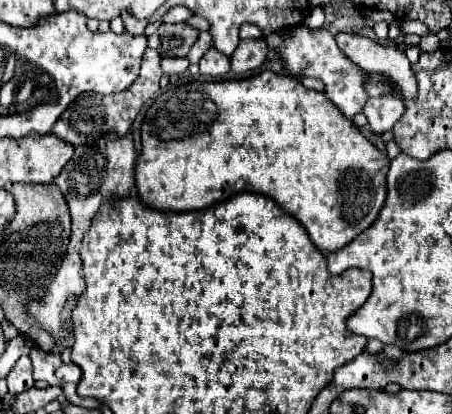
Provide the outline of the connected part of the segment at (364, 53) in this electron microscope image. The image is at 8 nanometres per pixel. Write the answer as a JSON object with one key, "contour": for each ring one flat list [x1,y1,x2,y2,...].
{"contour":[[338,33,336,43,344,55,358,63,358,67,390,75,406,99,414,99,414,95,418,93,416,75,410,61,394,45,380,45,378,41,352,33]]}

